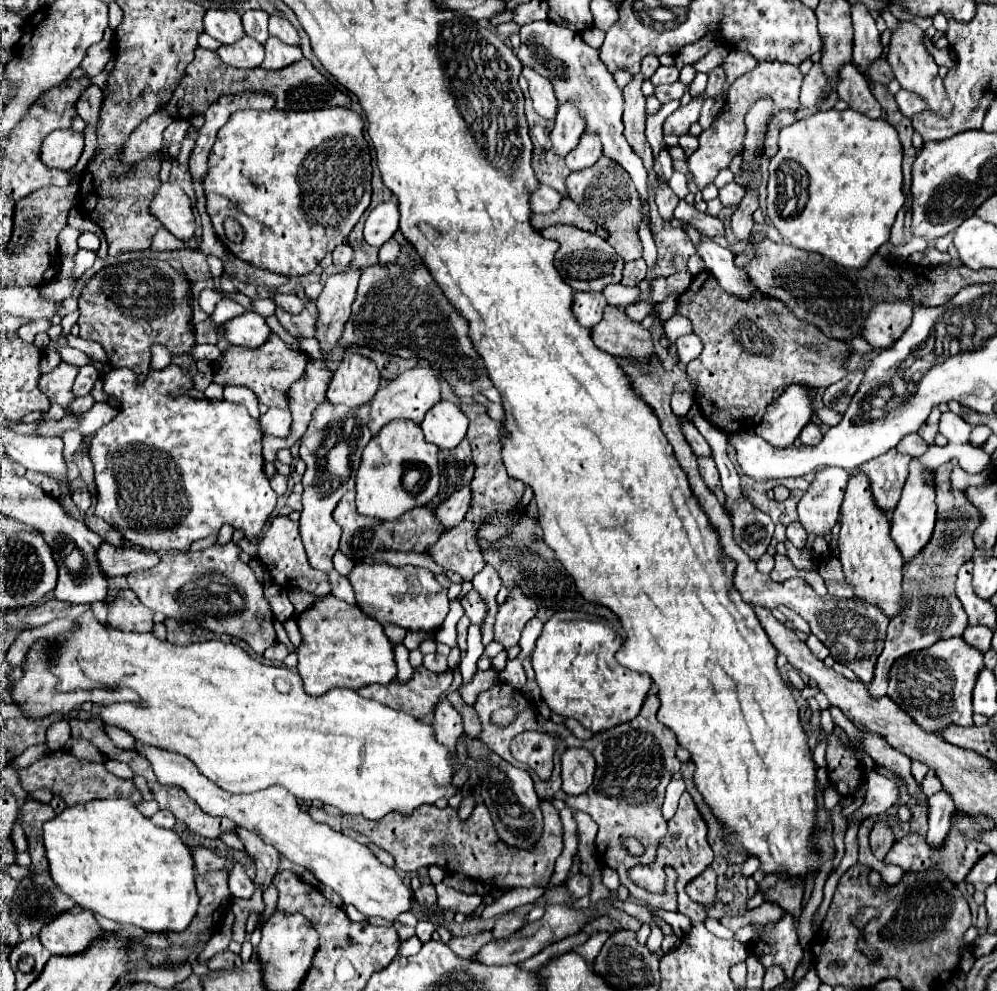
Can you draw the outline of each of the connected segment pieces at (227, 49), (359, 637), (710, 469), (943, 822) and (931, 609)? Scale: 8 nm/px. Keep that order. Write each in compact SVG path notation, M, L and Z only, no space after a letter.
M247 35L231 45L221 45L217 53L223 63L233 65L233 67L249 69L249 67L259 67L263 61L263 45Z
M333 595L319 597L297 619L303 641L297 649L299 675L305 693L323 695L333 687L361 689L373 683L389 683L395 677L393 647L387 639L383 625L371 615L365 615L357 605L349 605Z
M699 459L699 473L701 473L703 481L707 483L709 491L715 491L715 487L719 485L719 471L717 471L713 459Z
M945 791L935 793L929 797L929 831L927 831L927 845L931 849L941 849L949 837L951 821L949 815L953 811L953 801Z
M949 465L935 469L937 525L935 525L931 541L925 545L925 549L903 565L903 605L901 605L899 615L893 617L889 623L885 649L877 659L873 679L867 683L867 691L873 699L885 697L889 667L893 665L893 661L897 657L907 655L911 651L927 649L929 645L933 645L941 639L961 637L963 631L969 627L963 605L955 595L955 581L957 581L959 567L963 563L971 561L971 557L977 549L973 543L973 531L977 529L977 525L981 525L981 511L967 499L967 495L963 491L959 491L951 485L949 475L951 475Z

